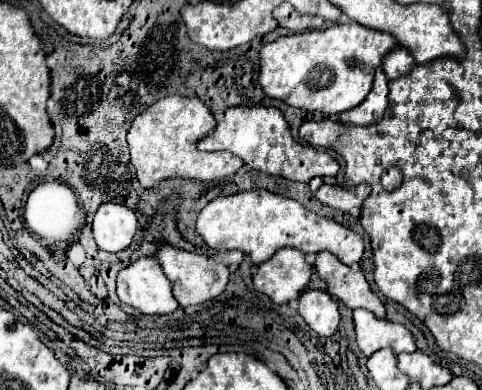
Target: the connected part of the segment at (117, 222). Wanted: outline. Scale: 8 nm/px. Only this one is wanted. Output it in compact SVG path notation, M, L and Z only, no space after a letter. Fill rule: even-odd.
M105 203L97 209L93 219L93 235L99 249L109 253L119 253L133 243L137 233L135 213L117 203Z

